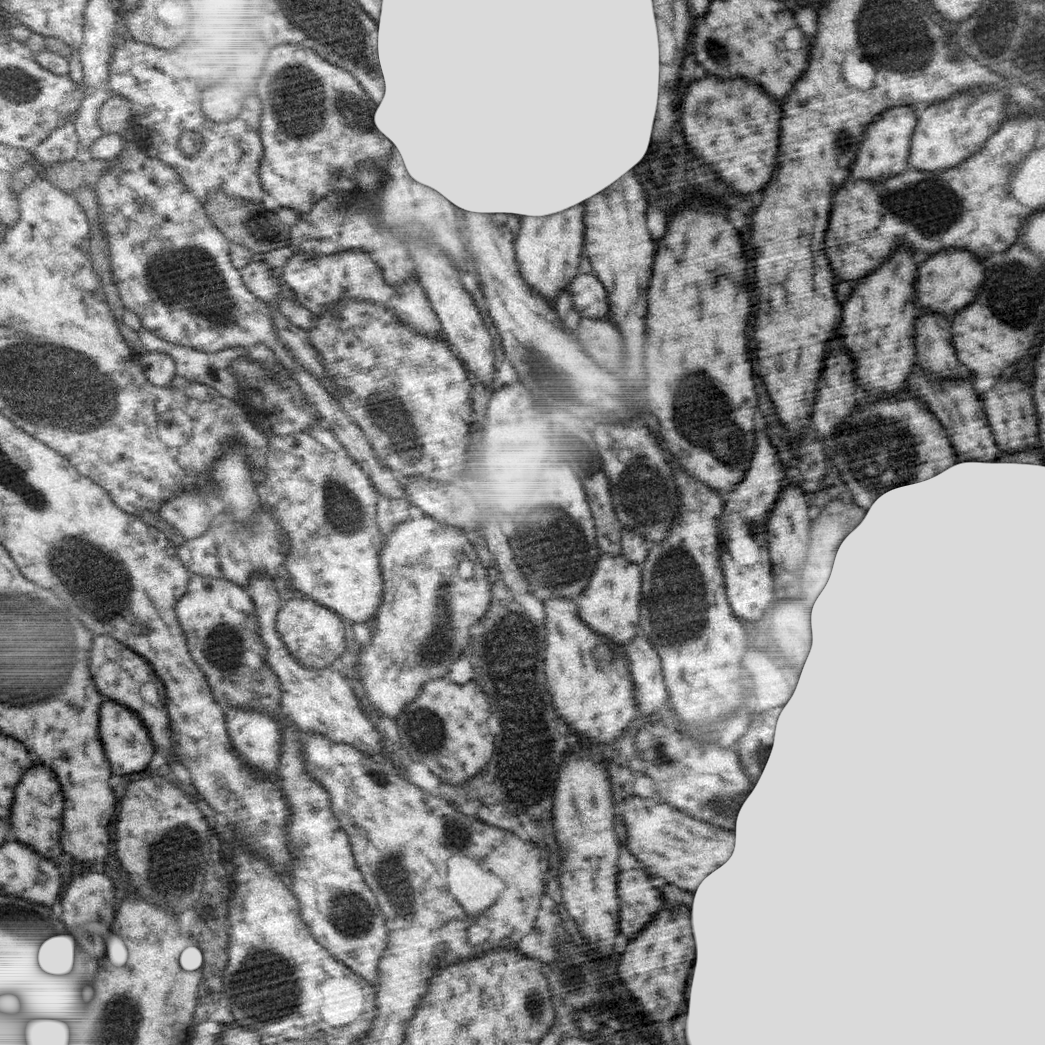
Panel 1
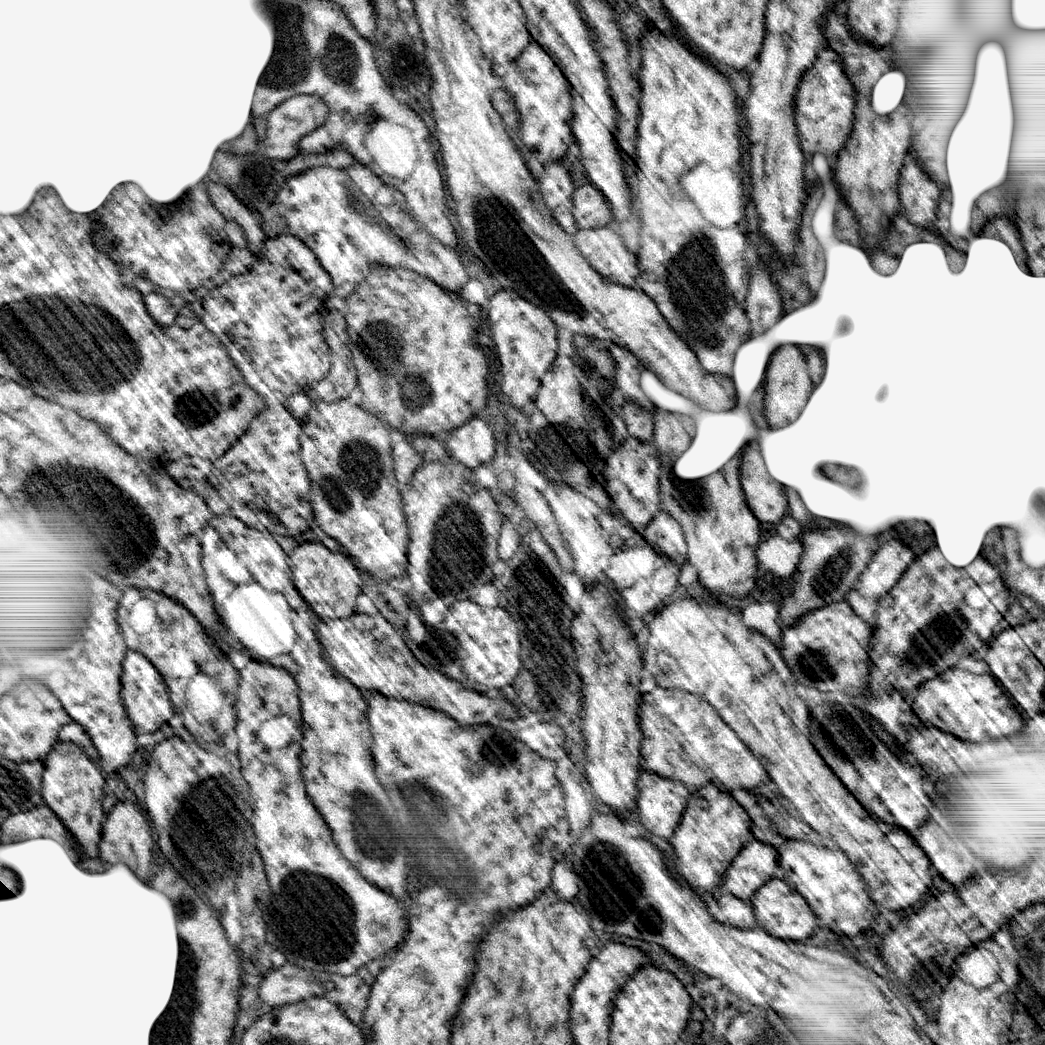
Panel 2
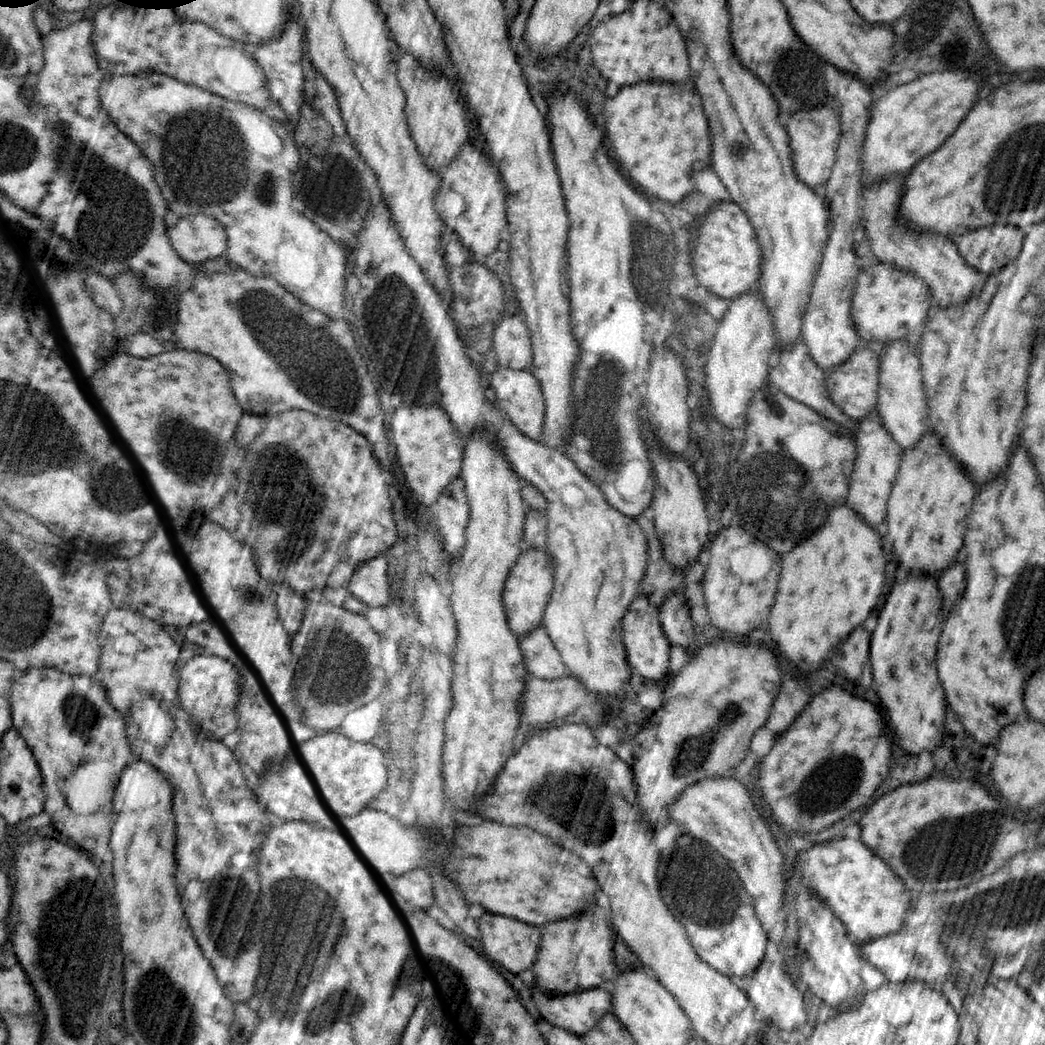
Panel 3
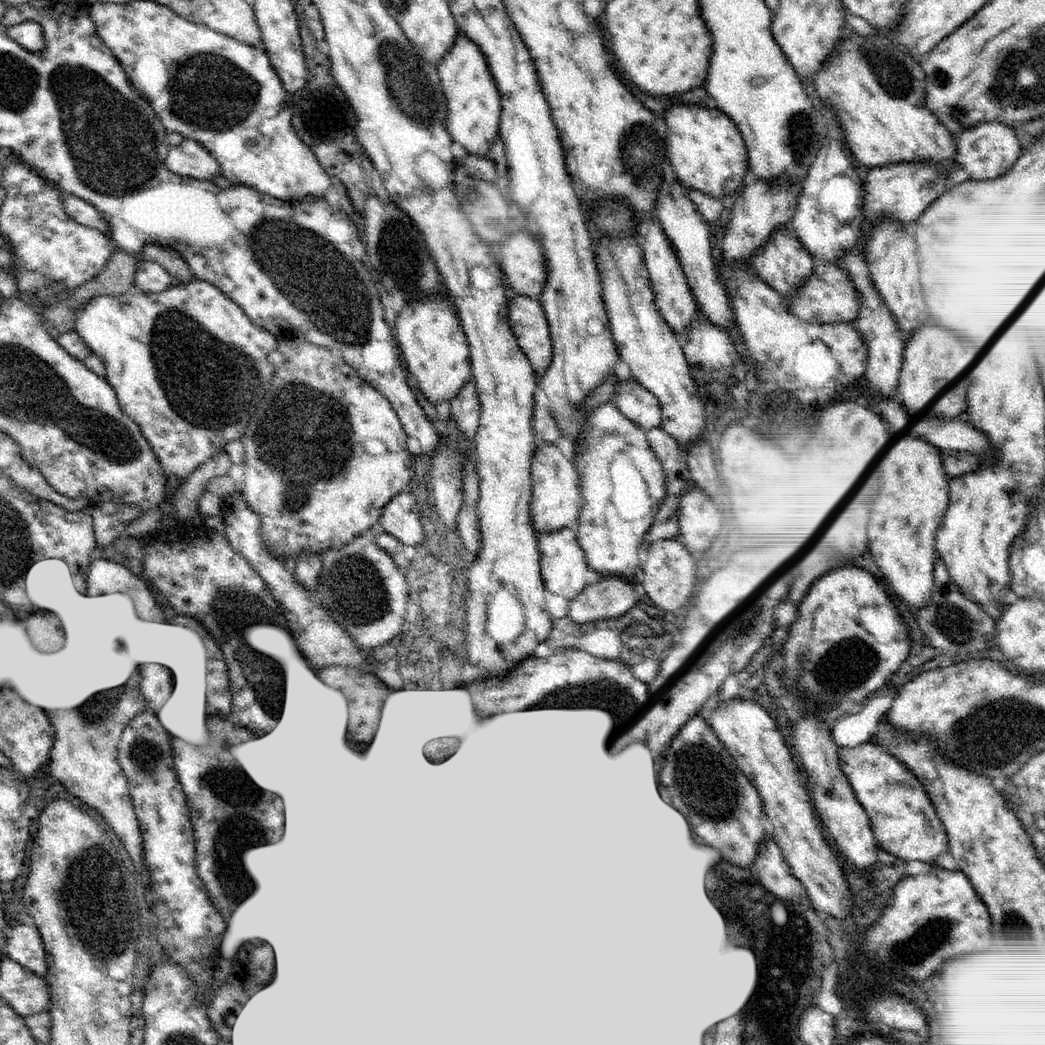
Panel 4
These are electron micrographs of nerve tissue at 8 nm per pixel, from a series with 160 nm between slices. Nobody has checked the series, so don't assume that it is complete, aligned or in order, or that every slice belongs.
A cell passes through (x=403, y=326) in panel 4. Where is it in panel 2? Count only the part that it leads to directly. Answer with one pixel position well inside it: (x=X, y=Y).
(x=526, y=340)

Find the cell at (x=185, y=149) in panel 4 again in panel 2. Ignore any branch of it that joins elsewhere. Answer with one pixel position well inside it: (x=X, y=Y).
(x=297, y=117)

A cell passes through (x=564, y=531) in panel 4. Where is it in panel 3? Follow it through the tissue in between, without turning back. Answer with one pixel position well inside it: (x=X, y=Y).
(x=543, y=659)

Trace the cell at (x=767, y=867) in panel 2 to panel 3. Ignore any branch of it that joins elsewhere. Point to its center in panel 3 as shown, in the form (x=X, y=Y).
(x=579, y=1012)

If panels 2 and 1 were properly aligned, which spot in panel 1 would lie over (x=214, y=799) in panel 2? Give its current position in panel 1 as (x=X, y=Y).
(x=178, y=856)

